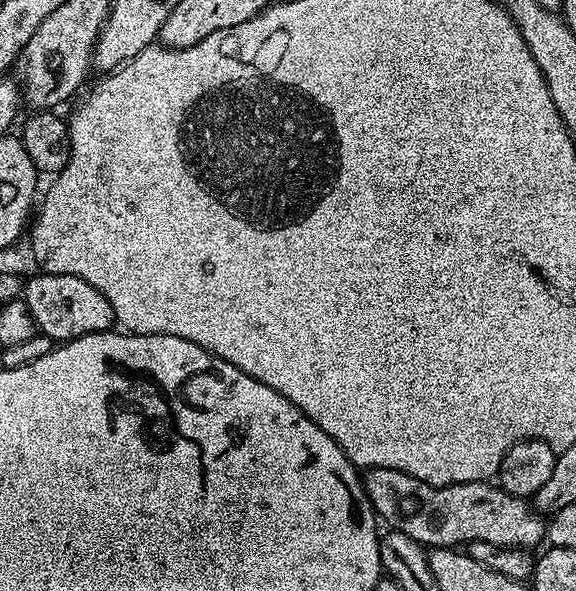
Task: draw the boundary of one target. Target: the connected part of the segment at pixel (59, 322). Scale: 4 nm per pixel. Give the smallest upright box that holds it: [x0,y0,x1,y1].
[24,273,115,341]

